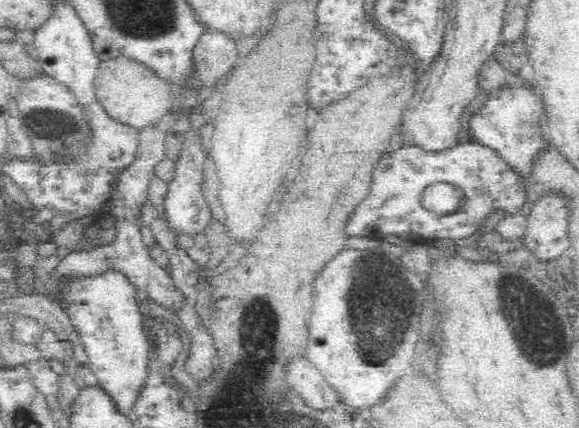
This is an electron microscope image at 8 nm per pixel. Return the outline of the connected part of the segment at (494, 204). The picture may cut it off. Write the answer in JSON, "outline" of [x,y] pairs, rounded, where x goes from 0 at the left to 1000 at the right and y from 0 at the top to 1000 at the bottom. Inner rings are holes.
{"outline":[[[808,329],[803,336],[791,336],[774,353],[763,357],[736,357],[718,353],[718,348],[691,348],[680,341],[665,362],[677,367],[660,367],[660,381],[653,386],[649,404],[646,404],[646,432],[636,451],[636,465],[629,474],[622,474],[615,484],[611,507],[601,526],[601,544],[611,554],[636,554],[636,558],[656,558],[667,549],[684,549],[698,563],[725,568],[732,558],[763,558],[763,563],[777,563],[788,558],[801,558],[815,549],[829,535],[829,521],[850,502],[864,502],[864,507],[889,505],[902,493],[902,484],[908,479],[914,453],[907,435],[907,414],[902,397],[891,393],[870,369],[864,367],[860,353],[827,334]],[[748,425],[770,425],[788,432],[798,442],[805,460],[810,463],[808,477],[801,479],[801,493],[788,498],[788,502],[774,502],[774,507],[753,507],[746,498],[739,498],[731,479],[725,479],[729,444],[736,432]]]}

